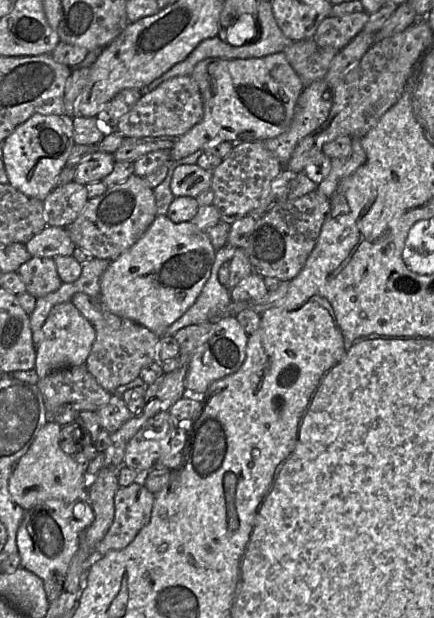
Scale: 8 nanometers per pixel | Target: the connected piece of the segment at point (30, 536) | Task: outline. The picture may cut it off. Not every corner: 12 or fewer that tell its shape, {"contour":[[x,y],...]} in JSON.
{"contour":[[87,495],[25,511],[22,568],[64,577],[95,515]]}

